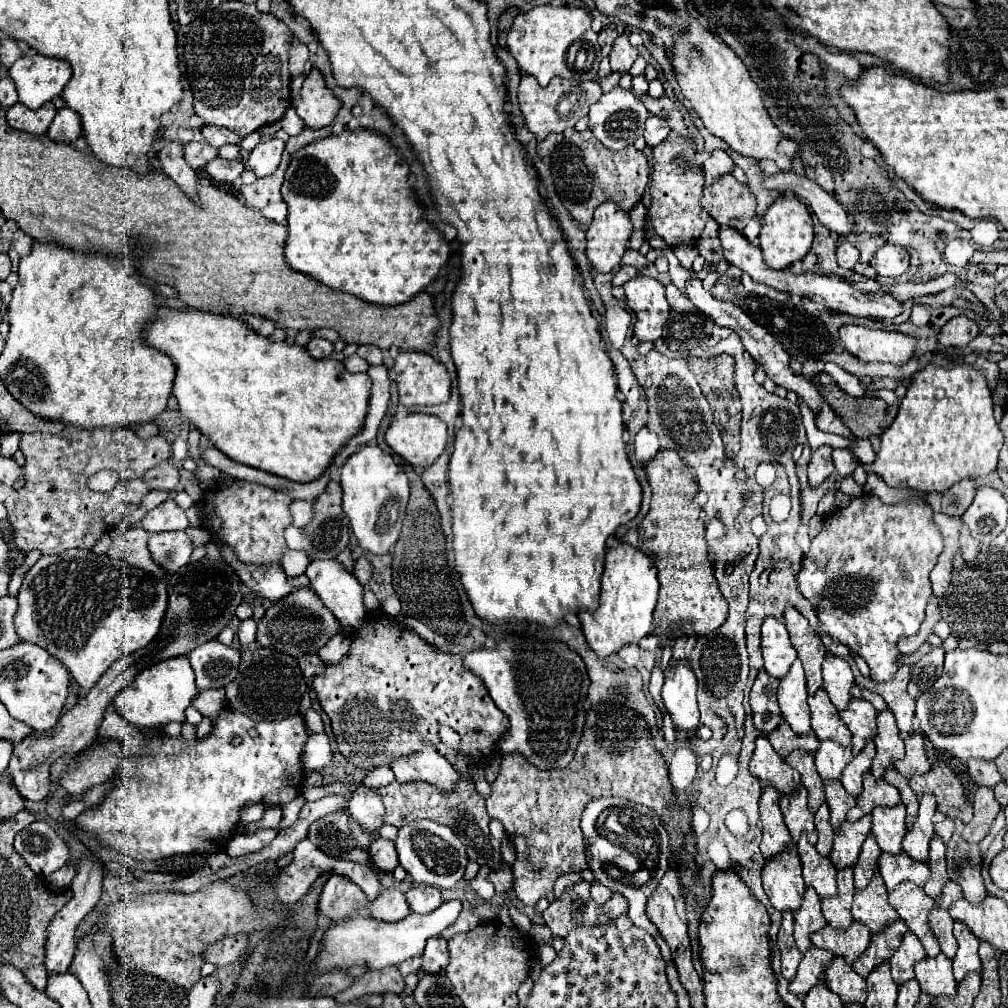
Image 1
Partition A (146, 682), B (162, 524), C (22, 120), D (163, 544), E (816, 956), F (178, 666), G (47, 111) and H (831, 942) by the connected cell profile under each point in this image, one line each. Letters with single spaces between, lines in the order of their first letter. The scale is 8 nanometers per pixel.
A F
B
C G
D
E
H

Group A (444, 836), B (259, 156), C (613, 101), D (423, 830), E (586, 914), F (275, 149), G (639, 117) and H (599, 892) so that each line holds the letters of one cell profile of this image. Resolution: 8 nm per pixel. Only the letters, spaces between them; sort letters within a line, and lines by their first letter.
A D
B F
C G
E
H

